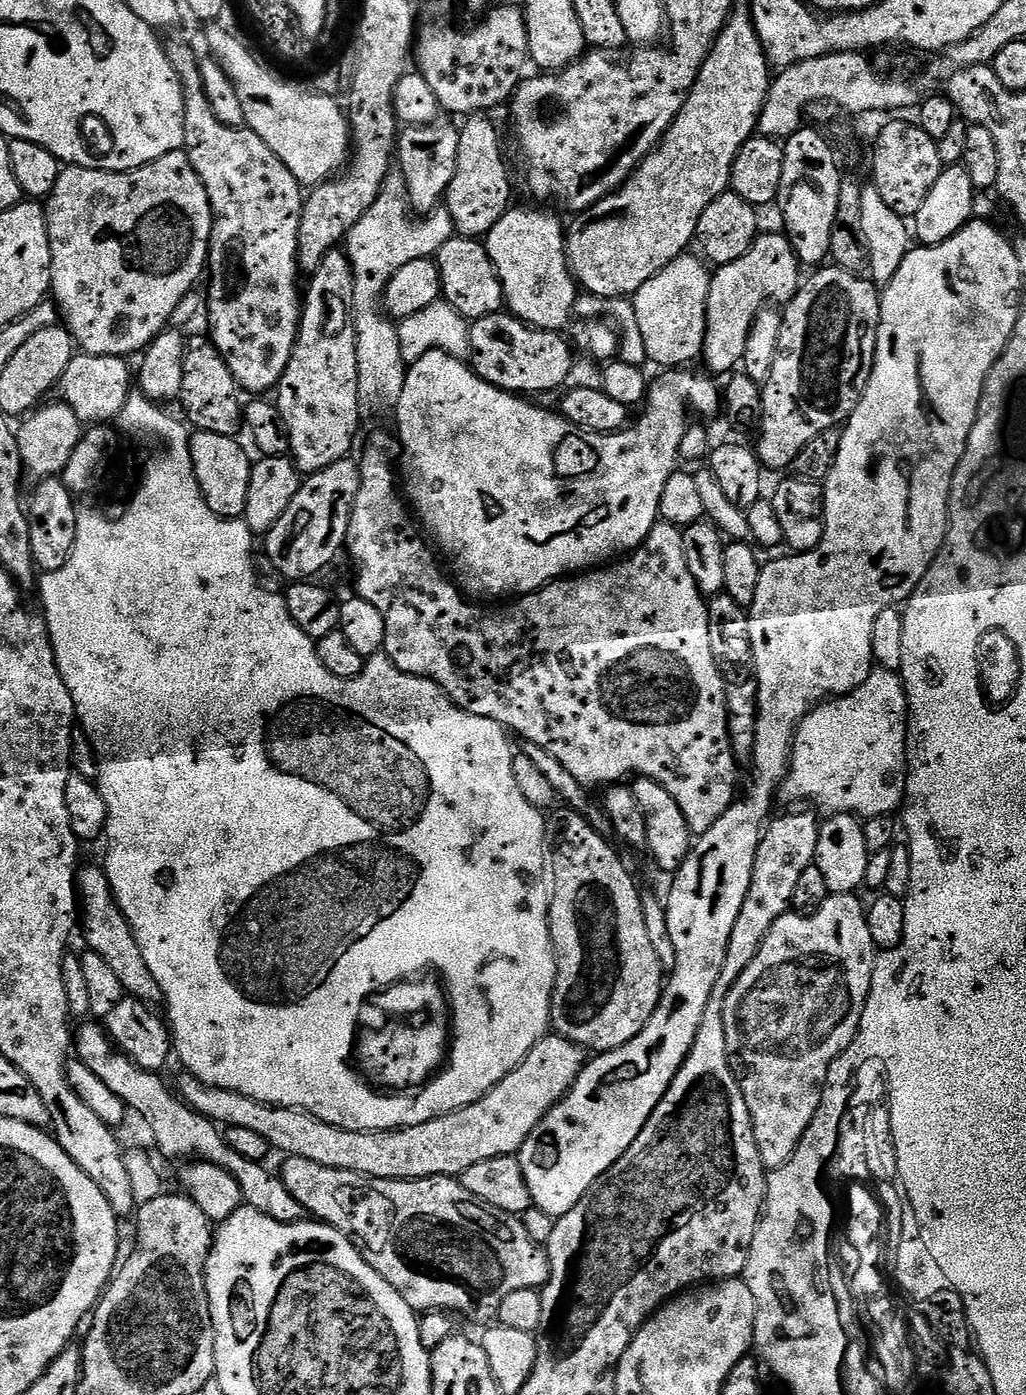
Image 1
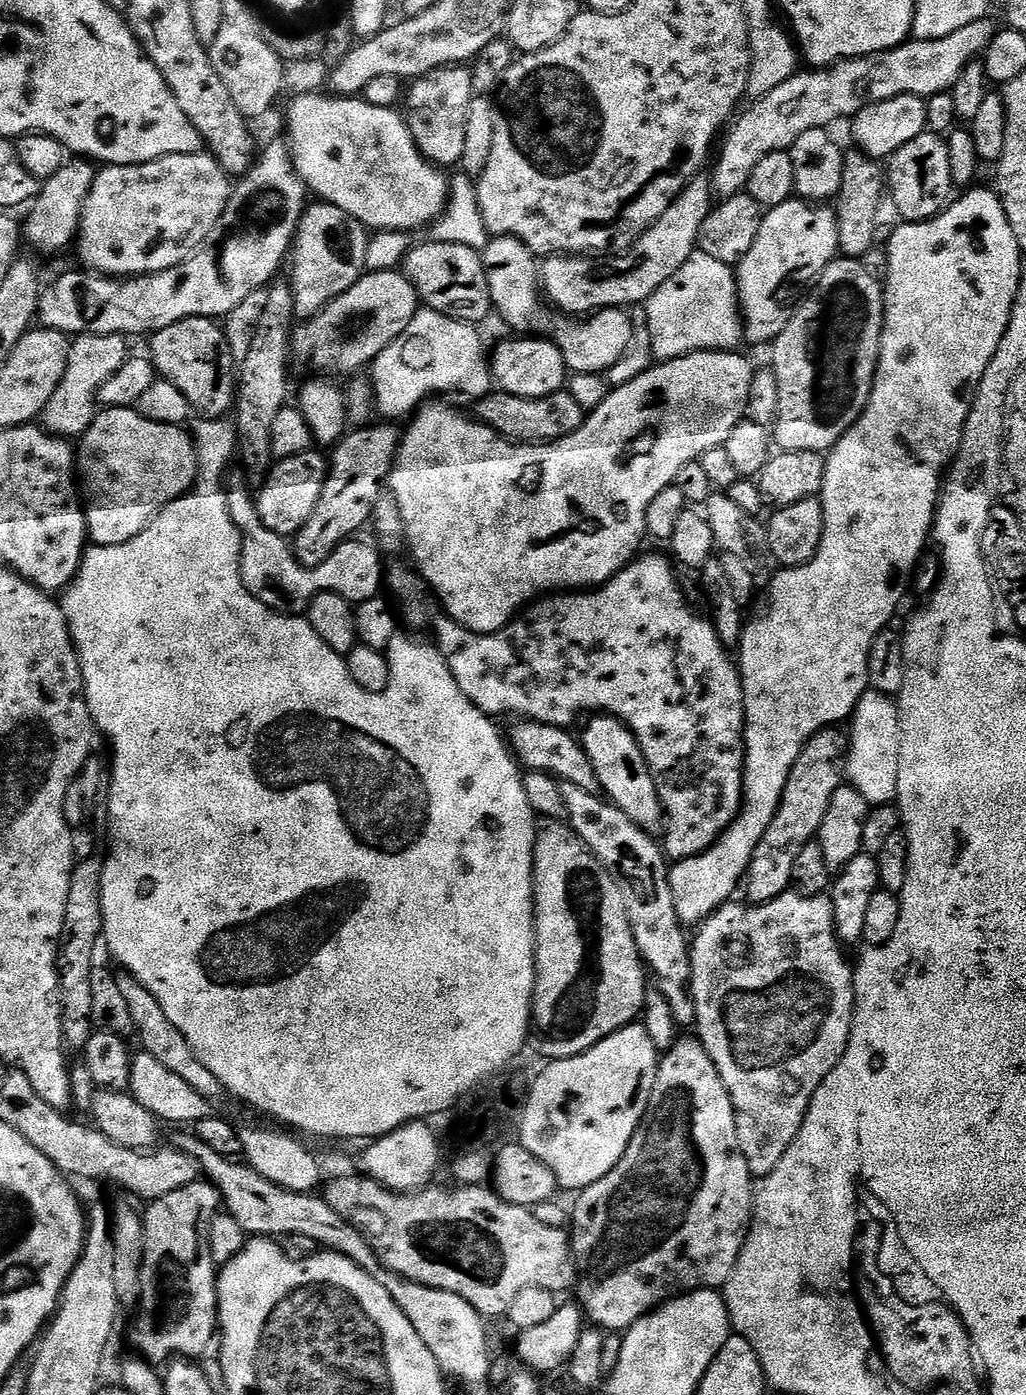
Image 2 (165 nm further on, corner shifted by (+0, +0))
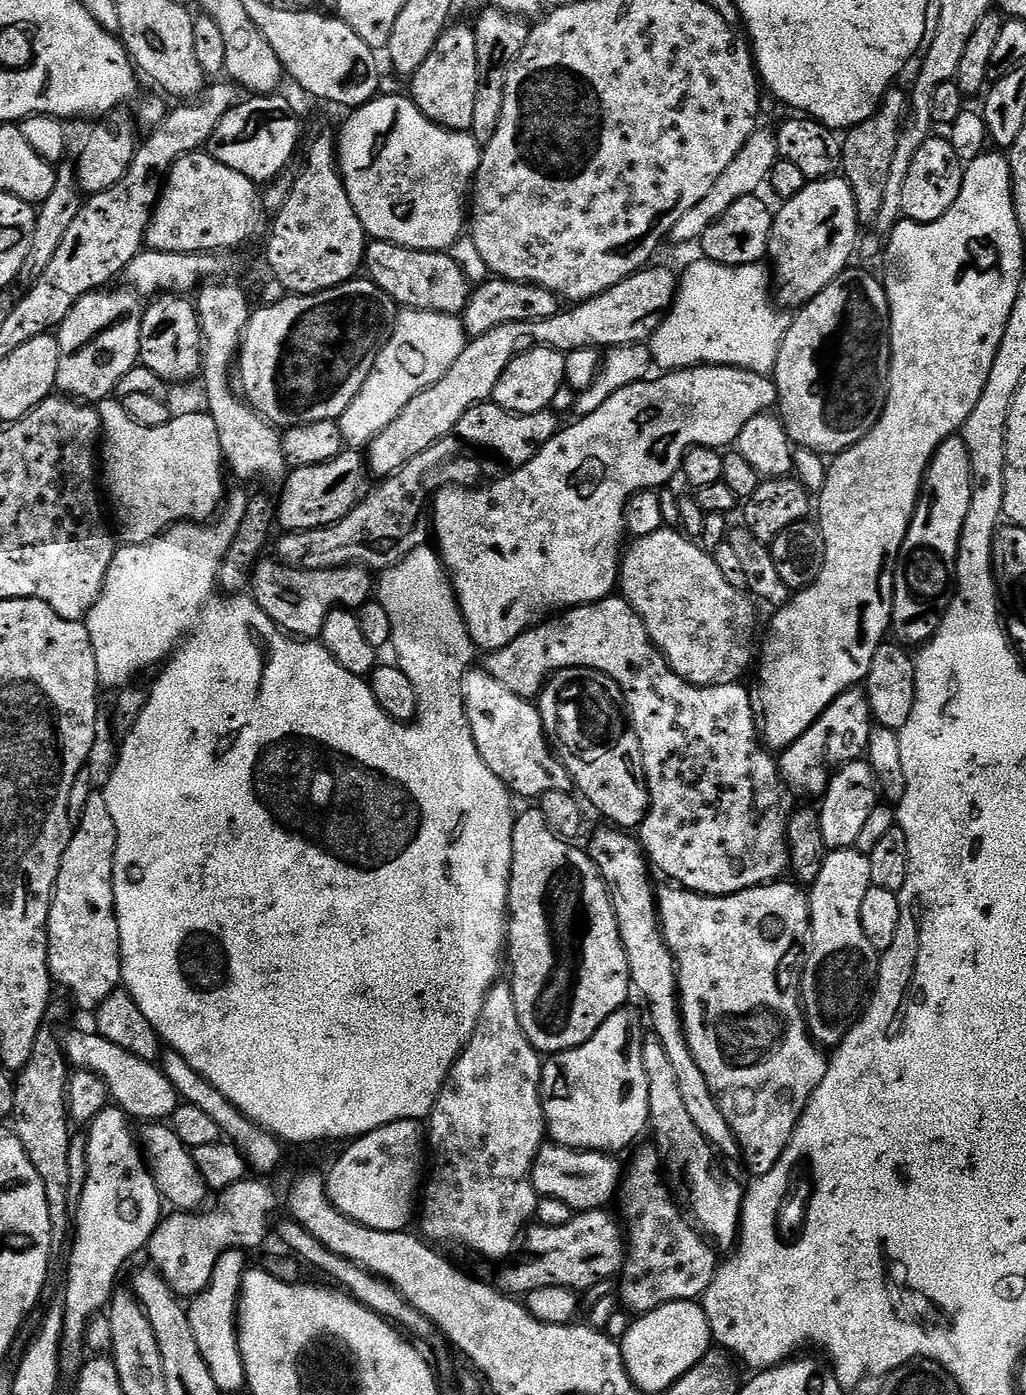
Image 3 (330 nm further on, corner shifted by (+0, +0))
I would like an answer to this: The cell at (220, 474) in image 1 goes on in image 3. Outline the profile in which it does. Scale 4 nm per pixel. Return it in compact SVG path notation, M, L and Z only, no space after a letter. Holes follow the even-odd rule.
M264 558L252 571L250 595L285 633L296 638L316 638L322 630L322 622L326 622L335 608L355 610L368 603L374 592L371 578L367 568L353 566L303 572L275 558Z

